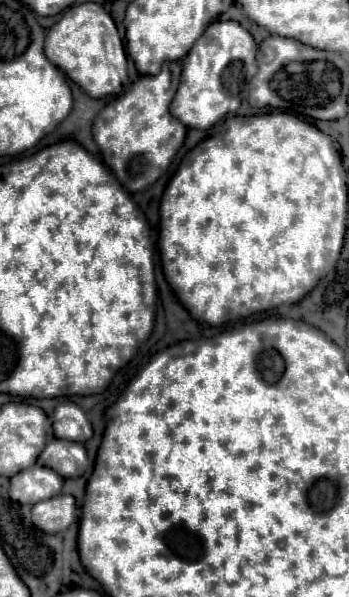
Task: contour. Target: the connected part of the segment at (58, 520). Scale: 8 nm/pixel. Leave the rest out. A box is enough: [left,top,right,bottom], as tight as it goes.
[32,494,76,534]

